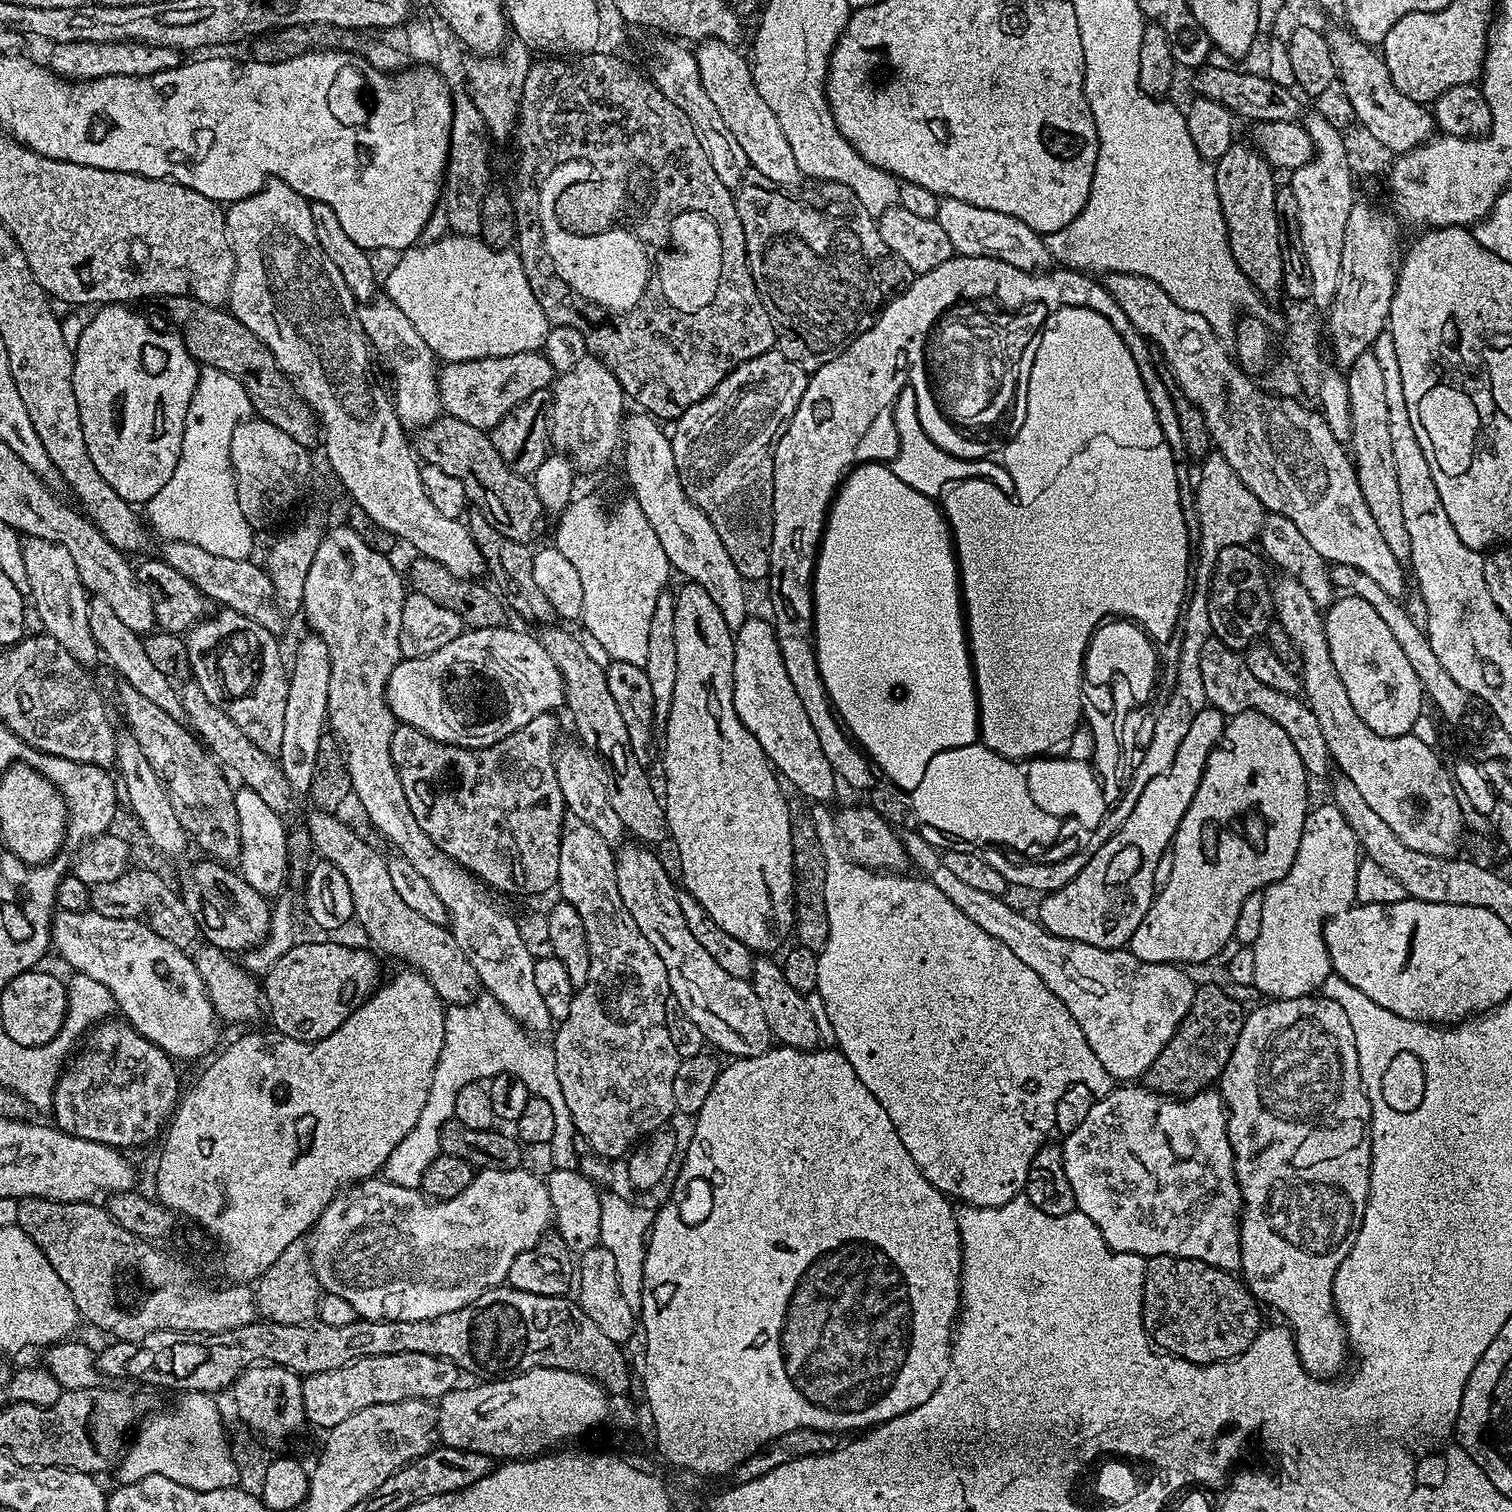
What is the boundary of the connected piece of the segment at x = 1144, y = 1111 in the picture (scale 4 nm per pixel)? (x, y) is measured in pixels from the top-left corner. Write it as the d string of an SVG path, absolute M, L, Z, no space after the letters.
M1116 1086L1111 1092L1097 1099L1096 1105L1086 1114L1082 1126L1078 1130L1067 1133L1063 1137L1064 1169L1070 1182L1070 1190L1074 1190L1074 1198L1079 1212L1086 1214L1094 1226L1102 1234L1102 1238L1113 1252L1129 1252L1145 1258L1149 1256L1177 1256L1201 1260L1223 1272L1235 1273L1240 1267L1240 1187L1236 1181L1234 1170L1234 1154L1228 1137L1228 1109L1224 1107L1224 1097L1216 1090L1195 1092L1193 1096L1173 1098L1161 1096L1143 1086Z

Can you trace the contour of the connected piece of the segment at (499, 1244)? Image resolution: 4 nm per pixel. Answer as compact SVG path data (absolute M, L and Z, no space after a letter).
M523 1167L481 1168L473 1175L470 1186L466 1186L466 1190L462 1190L462 1194L449 1200L435 1202L429 1202L424 1193L417 1189L398 1186L383 1178L369 1178L353 1183L332 1199L330 1206L326 1206L326 1210L322 1210L318 1222L307 1233L306 1247L308 1261L312 1264L312 1273L318 1278L324 1292L338 1294L338 1298L346 1298L346 1302L350 1302L350 1306L354 1306L357 1317L361 1320L418 1322L419 1320L438 1318L438 1314L450 1314L450 1310L462 1310L473 1304L484 1292L501 1287L507 1281L510 1266L514 1266L514 1258L518 1258L518 1254L523 1252L531 1252L534 1245L544 1239L553 1223L553 1208L545 1181L540 1176L536 1177L532 1172L524 1171Z

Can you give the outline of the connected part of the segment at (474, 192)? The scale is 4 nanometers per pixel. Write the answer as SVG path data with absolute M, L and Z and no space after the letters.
M458 90L452 92L452 141L448 147L448 167L444 174L442 185L442 212L444 208L444 220L448 223L447 231L457 236L479 237L482 226L482 198L486 198L492 180L492 164L488 161L488 144L490 136L485 129L484 119L474 106L474 102L468 96L467 91Z

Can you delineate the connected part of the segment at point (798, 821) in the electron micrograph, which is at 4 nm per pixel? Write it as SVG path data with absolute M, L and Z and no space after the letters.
M776 772L778 790L786 798L790 810L790 850L792 851L792 899L794 901L794 936L803 947L813 950L823 948L828 937L828 915L826 914L826 858L822 854L822 842L818 842L816 823L812 821L809 805L800 791L786 778L786 774Z

